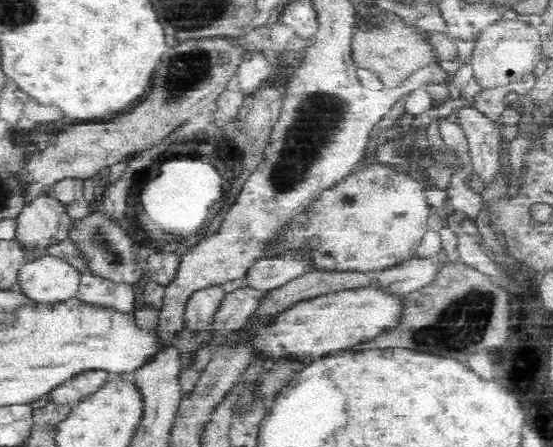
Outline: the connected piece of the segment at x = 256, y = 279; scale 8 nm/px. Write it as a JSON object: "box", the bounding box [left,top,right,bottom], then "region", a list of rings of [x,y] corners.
{"box":[242,253,308,292],"region":[[[290,253],[284,258],[257,260],[242,279],[250,289],[268,292],[280,289],[308,272],[308,264]]]}

